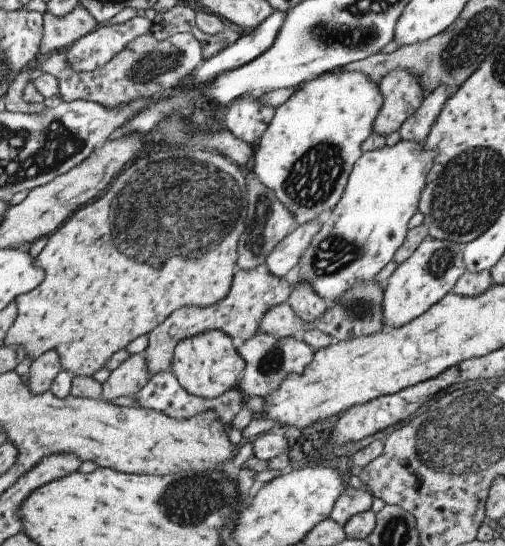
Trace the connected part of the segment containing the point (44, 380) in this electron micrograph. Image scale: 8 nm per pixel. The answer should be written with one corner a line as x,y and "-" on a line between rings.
50,350
39,355
29,367
27,384
30,391
41,394
51,389
52,382
63,370
59,353

